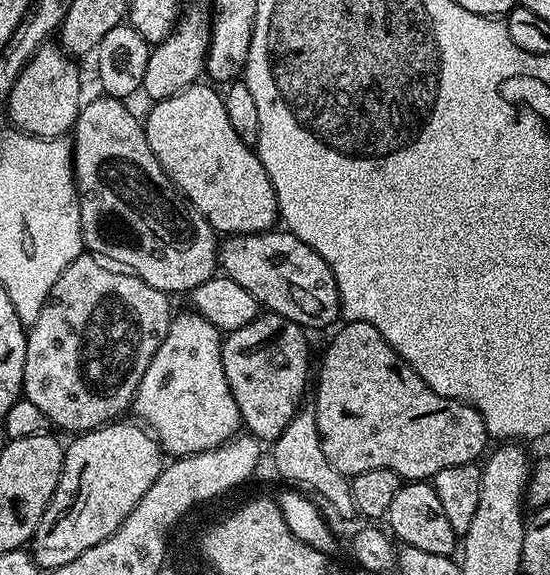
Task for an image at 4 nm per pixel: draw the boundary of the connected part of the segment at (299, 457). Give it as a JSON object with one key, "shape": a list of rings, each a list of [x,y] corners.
{"shape":[[[300,412],[295,416],[288,424],[288,428],[284,428],[284,432],[280,432],[278,439],[273,442],[272,450],[274,450],[274,466],[286,484],[299,491],[309,492],[314,496],[319,494],[320,497],[326,498],[327,504],[338,514],[355,513],[350,478],[332,468],[332,464],[328,464],[328,456],[324,456],[313,412]]]}

